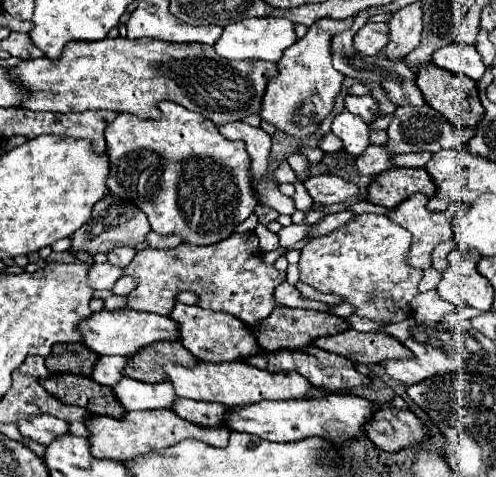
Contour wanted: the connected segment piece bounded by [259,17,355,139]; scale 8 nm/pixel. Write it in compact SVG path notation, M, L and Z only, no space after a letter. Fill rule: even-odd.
M355 17L317 19L303 39L285 49L283 57L277 61L277 75L267 81L267 91L259 113L263 121L269 121L279 131L285 131L301 139L317 131L325 115L331 113L333 101L339 95L345 77L331 65L331 39L337 33L349 29L353 25L353 19Z

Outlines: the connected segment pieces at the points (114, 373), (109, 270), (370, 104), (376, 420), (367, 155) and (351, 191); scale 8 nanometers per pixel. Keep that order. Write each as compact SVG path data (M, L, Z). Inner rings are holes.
M111 355L111 357L99 357L95 361L91 379L95 379L101 385L109 385L113 387L113 383L117 383L123 377L123 367L127 365L127 357L119 357L119 355Z
M95 263L89 271L89 283L93 289L113 289L115 281L123 277L125 271L111 263Z
M347 95L345 97L345 109L359 115L365 123L371 123L375 117L379 117L377 101L371 95L361 95L361 97Z
M397 407L379 409L365 423L365 435L383 451L399 451L429 437L425 425L409 409Z
M369 145L363 155L357 157L355 169L359 175L379 175L383 171L389 171L393 167L393 153L387 149L387 145Z
M334 174L309 177L305 181L305 187L307 187L307 193L313 197L313 201L323 203L323 205L347 201L347 199L353 199L359 193L357 185L345 181L343 177L335 177Z

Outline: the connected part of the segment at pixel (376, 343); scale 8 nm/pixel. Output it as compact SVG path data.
M347 329L343 333L331 335L331 337L319 337L313 341L321 349L327 349L329 353L337 353L343 357L349 357L355 363L385 363L387 359L407 359L407 347L403 347L395 337L387 333L359 333L353 329Z

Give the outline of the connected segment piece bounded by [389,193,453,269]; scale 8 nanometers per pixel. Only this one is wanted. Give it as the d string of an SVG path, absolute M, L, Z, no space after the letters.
M415 193L393 207L389 213L389 219L399 223L413 235L407 263L417 269L431 269L431 251L435 249L435 245L453 239L449 213L429 211L425 207L427 201L429 199L423 193Z

